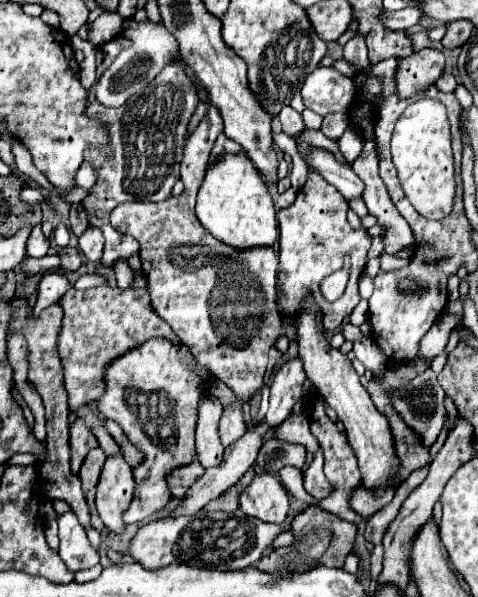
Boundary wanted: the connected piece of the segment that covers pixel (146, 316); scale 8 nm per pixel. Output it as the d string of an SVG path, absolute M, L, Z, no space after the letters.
M70 289L60 299L60 307L64 309L64 317L58 335L58 353L64 369L64 389L68 393L68 405L72 411L92 405L104 395L104 375L114 359L122 357L134 347L140 347L146 339L152 337L164 337L174 343L180 343L168 323L162 321L154 311L148 289Z

